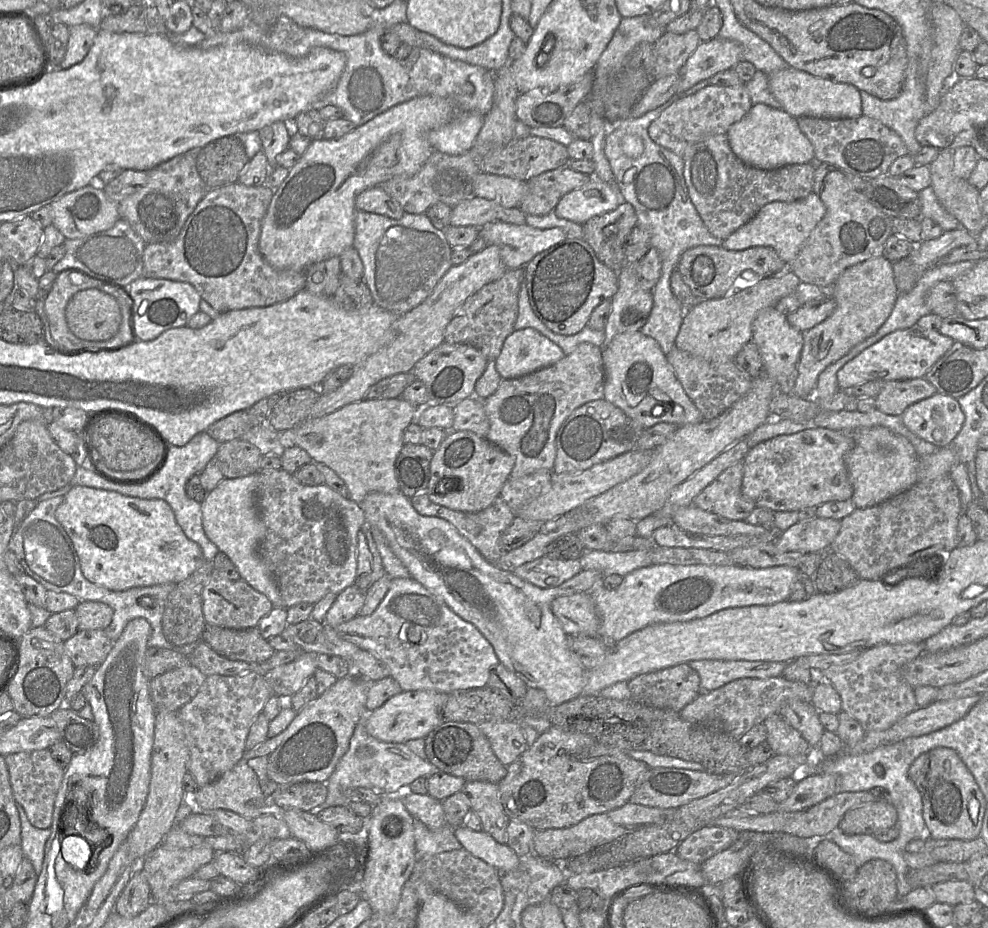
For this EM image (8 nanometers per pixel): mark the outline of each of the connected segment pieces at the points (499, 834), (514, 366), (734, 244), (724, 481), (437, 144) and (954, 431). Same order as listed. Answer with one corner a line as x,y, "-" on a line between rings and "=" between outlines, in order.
466,782
461,792
470,800
473,810
481,820
483,830
498,843
507,845
509,817
499,798
499,786
491,782
=
534,328
514,330
495,359
502,380
519,378
550,366
565,356
562,349
=
810,193
804,199
795,202
773,201
764,205
746,224
723,240
726,250
739,251
752,247
770,247
774,249
789,269
812,230
826,214
826,207
817,193
=
743,461
724,470
693,500
696,507
730,520
745,520
756,505
741,492
=
464,113
429,132
427,139
433,150
448,155
461,155
470,150
483,123
484,116
481,114
=
937,391
931,397
909,406
902,414
902,420
913,434
940,448
952,446
964,424
965,414
956,398

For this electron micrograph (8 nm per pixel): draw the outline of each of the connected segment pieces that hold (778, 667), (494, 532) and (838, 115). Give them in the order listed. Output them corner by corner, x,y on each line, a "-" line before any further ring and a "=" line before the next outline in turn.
692,660
687,664
700,677
699,693
706,694
738,679
767,679
782,676
787,663
749,660
=
426,492
413,496
410,498
410,501
418,514
441,518
453,525
458,533
469,541
488,562
497,564
500,557
504,554
500,548
500,537
512,523
516,515
500,496
489,507
475,513
454,511
434,504
430,501
=
792,67
768,75
768,84
770,92
781,104
781,109
795,118
845,119
863,115
861,91
851,84
819,78

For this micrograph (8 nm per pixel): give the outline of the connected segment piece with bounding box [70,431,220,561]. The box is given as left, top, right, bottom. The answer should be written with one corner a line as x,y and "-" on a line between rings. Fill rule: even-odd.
204,431
195,435
184,446
179,447
171,445
165,464
147,481
139,483
112,483
96,475
85,466
77,466
75,475
70,481
70,485
72,487
85,486
115,491
130,497
162,499
166,501
171,506
175,519
184,534
200,546
205,560
212,561
220,551
217,546
209,540
203,529
201,504
190,499
186,494
185,488
187,481
193,475
200,474
205,469
208,462
216,455
219,445
220,443
218,441

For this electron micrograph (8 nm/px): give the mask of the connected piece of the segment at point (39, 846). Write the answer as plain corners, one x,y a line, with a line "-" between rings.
16,802
16,807
21,823
21,843
24,857
33,865
35,873
40,874
44,861
44,850
47,839
51,834
50,828
38,829
28,820
26,813
21,805

